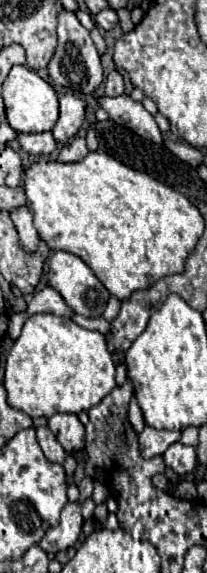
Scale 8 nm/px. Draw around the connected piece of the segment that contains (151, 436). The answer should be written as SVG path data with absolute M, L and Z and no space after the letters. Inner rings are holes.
M146 425L138 439L140 439L140 451L148 459L162 455L170 445L174 445L180 439L180 431L158 431Z

